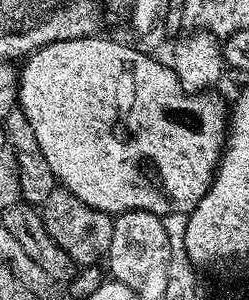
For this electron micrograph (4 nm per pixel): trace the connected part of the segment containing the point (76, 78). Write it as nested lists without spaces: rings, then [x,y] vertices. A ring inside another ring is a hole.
[[[93,35],[91,37],[79,37],[69,41],[55,41],[52,45],[44,45],[41,49],[35,50],[27,58],[28,61],[18,73],[18,108],[25,113],[30,127],[33,128],[34,136],[41,148],[41,155],[46,157],[50,171],[56,176],[57,182],[70,192],[82,203],[94,207],[98,211],[109,215],[129,213],[135,209],[149,209],[152,213],[167,215],[169,213],[189,214],[195,205],[200,202],[202,195],[212,186],[212,178],[219,166],[220,157],[224,154],[226,134],[228,131],[229,114],[226,112],[226,105],[219,101],[208,91],[189,93],[184,89],[173,71],[171,64],[164,65],[153,54],[143,53],[136,49],[132,43],[123,45],[120,41],[111,41],[105,35]]]

